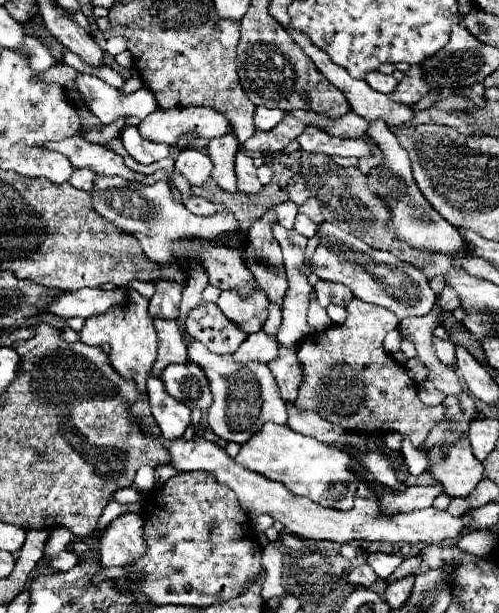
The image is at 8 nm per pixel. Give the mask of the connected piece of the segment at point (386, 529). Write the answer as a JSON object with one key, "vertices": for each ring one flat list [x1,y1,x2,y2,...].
{"vertices":[[138,401,132,407,132,415,136,419,140,419,144,423,144,433,148,437,158,439,172,455,172,465,178,471,208,471,212,473,218,483,230,487,238,501,240,507,248,513,250,519,268,513,272,515,276,521,280,521,292,535,298,535,302,539,328,539,328,541,336,541,336,543,348,543,348,541,404,541,404,543,442,543,442,541,456,541,460,537,460,533,464,531,464,523,462,523,462,515,460,517,452,517,448,511,438,511,434,507,428,509,418,509,418,511,410,511,410,513,396,513,396,515,384,515,380,509,378,499,362,499,358,497,354,501,354,509,350,511,338,511,338,509,328,509,322,507,318,503,312,503,308,499,290,495,290,491,286,491,286,487,282,487,276,481,270,481,242,465,238,465,232,457,228,457,228,453,218,447,212,441,206,439,198,439,198,441,166,441,158,427,150,409,148,409,148,401]]}

